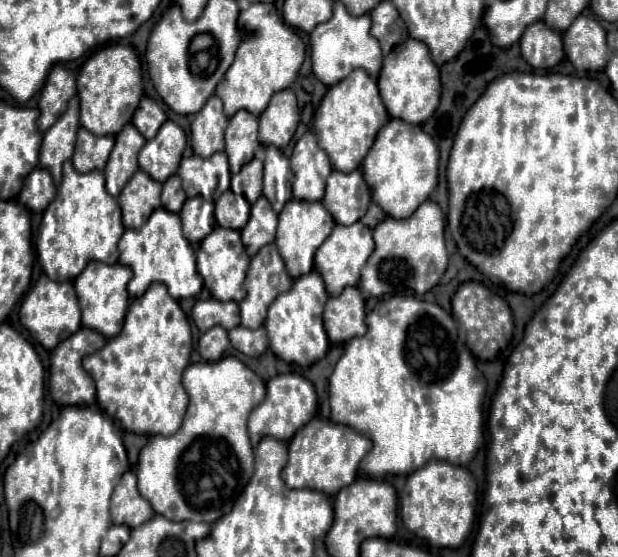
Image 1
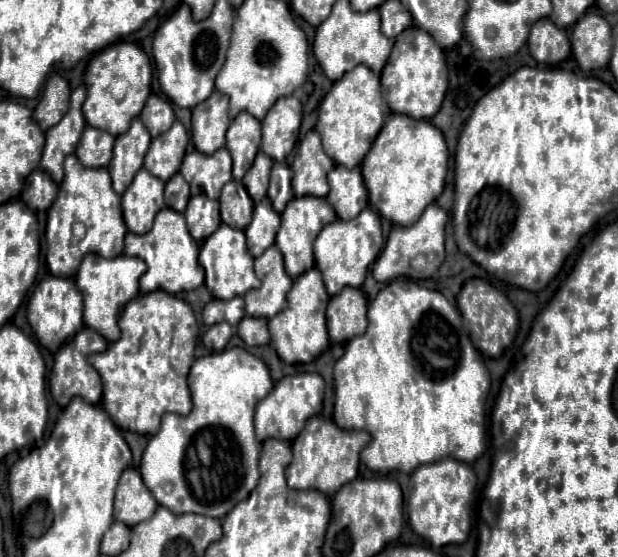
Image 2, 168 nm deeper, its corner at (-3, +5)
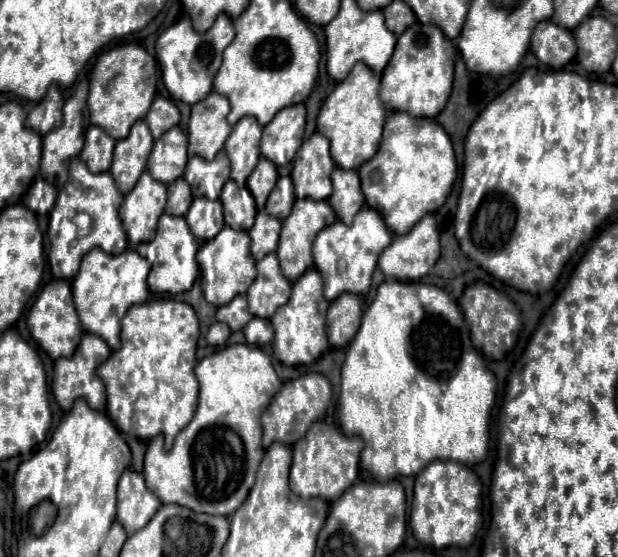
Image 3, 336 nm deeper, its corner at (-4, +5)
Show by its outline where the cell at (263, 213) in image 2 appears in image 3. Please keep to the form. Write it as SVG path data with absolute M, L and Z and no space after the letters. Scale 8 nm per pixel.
M260 211L256 215L254 227L250 229L250 239L252 239L250 251L252 251L252 255L254 255L256 261L260 261L268 253L274 253L276 251L280 229L282 229L282 225L280 225L278 219L272 219L264 211Z

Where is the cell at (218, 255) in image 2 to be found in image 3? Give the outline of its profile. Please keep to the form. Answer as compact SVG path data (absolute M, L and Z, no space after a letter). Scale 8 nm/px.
M226 225L212 241L206 241L198 249L196 259L200 263L200 285L204 299L216 307L228 303L228 299L234 299L236 295L246 293L252 279L256 279L256 261L250 253L248 231L236 231Z

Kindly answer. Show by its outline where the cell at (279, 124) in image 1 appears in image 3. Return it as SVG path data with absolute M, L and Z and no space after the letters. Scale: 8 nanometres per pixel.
M304 105L284 107L284 111L280 111L266 127L263 127L260 140L261 155L266 159L272 159L272 163L276 165L288 165L304 141L304 125Z

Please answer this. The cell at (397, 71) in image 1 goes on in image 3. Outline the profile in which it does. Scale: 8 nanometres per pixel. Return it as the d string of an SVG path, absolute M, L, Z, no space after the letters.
M414 23L398 37L394 55L382 75L380 99L390 111L406 111L416 117L434 119L444 109L452 91L454 57L454 45L440 27Z

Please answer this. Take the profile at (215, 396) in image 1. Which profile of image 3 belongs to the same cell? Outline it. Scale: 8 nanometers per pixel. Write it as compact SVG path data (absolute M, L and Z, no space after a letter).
M228 345L204 357L194 373L200 383L196 413L176 435L170 451L164 451L160 435L150 441L144 457L144 479L162 503L176 503L196 513L232 515L254 485L264 457L260 417L280 391L282 381L270 357L254 345Z

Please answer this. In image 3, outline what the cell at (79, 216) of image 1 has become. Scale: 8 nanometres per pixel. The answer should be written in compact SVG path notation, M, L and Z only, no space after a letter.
M78 157L72 159L70 179L58 193L54 211L50 213L50 225L47 229L47 236L52 241L52 249L47 258L54 277L66 279L66 281L74 279L82 257L92 247L100 247L108 255L118 255L120 251L128 247L126 231L118 215L122 201L124 201L124 195L118 191L108 171L90 173L88 167Z

